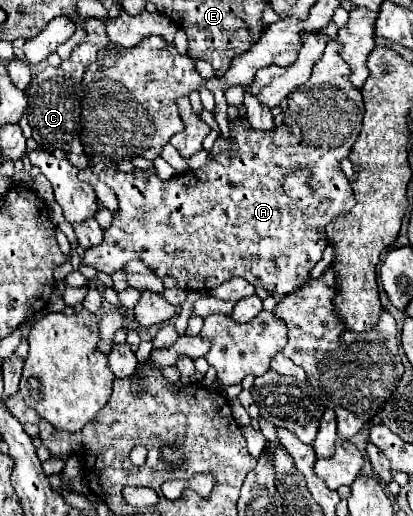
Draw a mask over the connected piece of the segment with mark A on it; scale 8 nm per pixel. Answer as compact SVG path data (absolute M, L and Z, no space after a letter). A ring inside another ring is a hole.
M328 41L308 83L296 87L296 91L288 95L288 109L274 119L274 131L254 131L248 121L240 119L232 123L230 135L238 149L230 153L230 165L220 165L212 159L204 167L176 175L170 181L160 181L152 169L138 169L134 173L122 173L118 169L102 171L98 179L116 193L120 203L110 229L104 231L102 245L88 249L82 263L86 261L86 265L112 275L129 261L140 259L148 263L158 277L176 277L178 287L186 291L210 291L234 277L244 277L254 287L264 287L278 295L298 291L308 281L310 271L322 259L328 245L324 227L338 215L348 213L356 203L354 191L340 167L340 161L348 157L350 147L358 139L364 115L362 93L348 83L350 73L348 63L340 57L340 43ZM296 165L312 171L312 185L316 191L312 197L292 199L284 193L282 179Z

